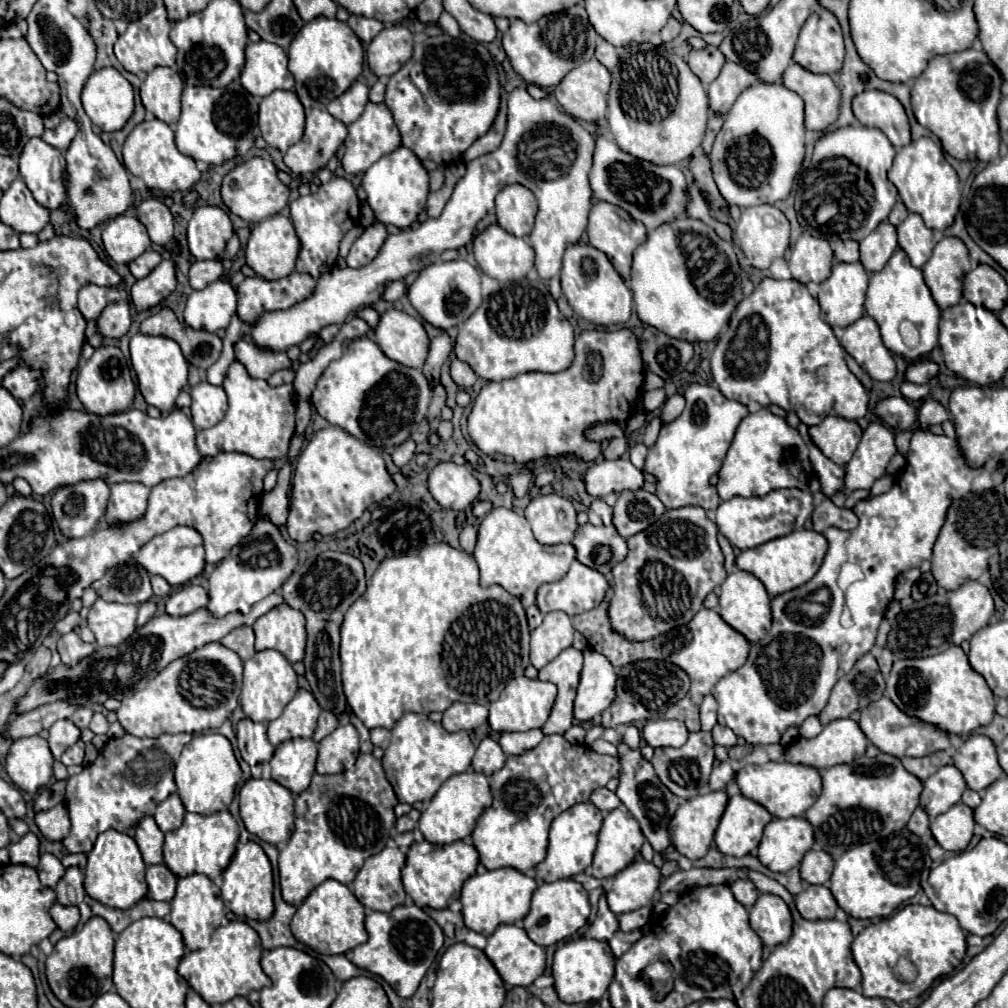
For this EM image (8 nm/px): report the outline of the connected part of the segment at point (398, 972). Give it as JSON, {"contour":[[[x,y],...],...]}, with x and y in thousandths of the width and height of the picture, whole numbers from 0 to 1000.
{"contour":[[[395,898],[387,906],[369,904],[363,908],[365,934],[349,941],[349,955],[369,967],[379,969],[397,989],[409,989],[433,951],[440,936],[440,926],[435,916],[413,898]]]}

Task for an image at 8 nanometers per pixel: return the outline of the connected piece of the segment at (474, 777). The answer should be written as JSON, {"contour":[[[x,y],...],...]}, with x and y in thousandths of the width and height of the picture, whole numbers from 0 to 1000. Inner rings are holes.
{"contour":[[[460,765],[456,769],[448,769],[437,781],[437,785],[429,791],[427,801],[419,807],[415,820],[421,832],[427,836],[450,836],[468,826],[472,813],[480,807],[480,803],[484,803],[484,799],[488,799],[484,771],[472,765]]]}

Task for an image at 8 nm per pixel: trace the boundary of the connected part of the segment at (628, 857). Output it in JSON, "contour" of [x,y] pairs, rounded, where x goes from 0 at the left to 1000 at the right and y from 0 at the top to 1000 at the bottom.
{"contour":[[[609,803],[599,811],[593,842],[587,854],[587,870],[601,872],[621,862],[635,846],[639,828],[633,814],[621,803]]]}

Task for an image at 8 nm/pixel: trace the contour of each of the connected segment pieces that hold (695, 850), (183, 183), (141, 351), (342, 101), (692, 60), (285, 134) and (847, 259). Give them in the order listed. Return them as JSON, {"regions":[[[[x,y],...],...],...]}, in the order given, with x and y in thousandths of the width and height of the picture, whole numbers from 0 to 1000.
{"regions":[[[[704,785],[700,789],[692,789],[692,791],[679,795],[663,818],[663,826],[665,826],[665,834],[667,834],[669,842],[675,848],[683,850],[685,854],[698,850],[698,846],[702,846],[702,842],[706,838],[706,830],[708,830],[708,824],[712,820],[716,807],[718,807],[720,797],[722,797],[720,785]]],[[[147,118],[147,120],[141,120],[139,124],[135,124],[133,130],[123,140],[121,156],[123,156],[125,168],[133,176],[141,178],[145,182],[145,186],[151,189],[161,189],[161,191],[181,189],[181,191],[185,191],[198,178],[198,170],[196,170],[192,158],[187,154],[181,154],[175,148],[173,132],[171,132],[169,124],[165,124],[159,118]]],[[[135,330],[129,336],[129,352],[137,376],[137,386],[145,400],[157,404],[161,410],[169,410],[173,406],[177,390],[187,382],[187,360],[179,348],[179,342],[167,334]]],[[[353,80],[341,94],[327,100],[323,108],[335,120],[339,120],[341,124],[347,124],[361,110],[361,106],[365,102],[365,92],[367,92],[367,88],[359,80]]],[[[702,45],[696,51],[687,49],[683,55],[683,66],[698,84],[704,84],[714,74],[718,63],[720,63],[718,55],[712,51],[712,47],[706,45]]],[[[272,90],[258,102],[258,130],[268,146],[280,152],[302,132],[302,106],[292,90]]],[[[845,237],[831,239],[827,243],[827,255],[837,261],[849,261],[851,259],[851,241]]]]}

